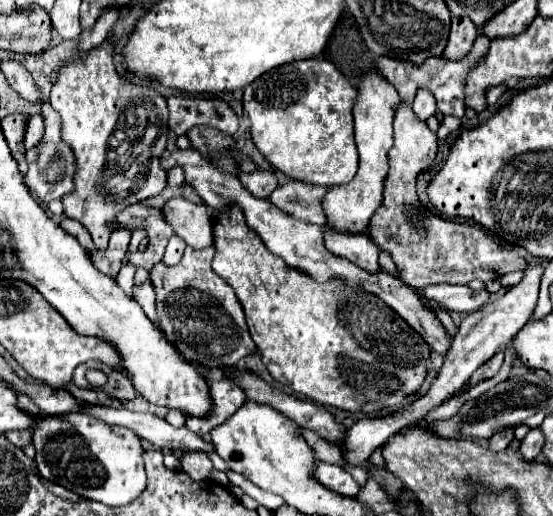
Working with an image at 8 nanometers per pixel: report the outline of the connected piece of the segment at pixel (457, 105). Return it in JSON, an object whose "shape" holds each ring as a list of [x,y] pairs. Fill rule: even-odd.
{"shape":[[[483,34],[478,35],[474,46],[472,46],[472,52],[464,60],[460,60],[460,62],[452,62],[452,60],[446,60],[446,58],[438,56],[438,58],[428,58],[428,60],[424,60],[418,66],[418,64],[412,64],[412,62],[392,60],[388,56],[380,56],[376,60],[376,70],[380,72],[380,76],[384,80],[388,80],[396,88],[396,92],[402,98],[402,102],[412,104],[412,100],[414,100],[418,90],[428,90],[436,98],[436,106],[438,106],[438,112],[442,116],[462,118],[464,116],[464,100],[462,100],[464,98],[464,94],[462,94],[462,90],[464,90],[464,76],[466,76],[468,68],[478,60],[478,56],[482,56],[488,50],[488,44],[490,44],[489,38]]]}

